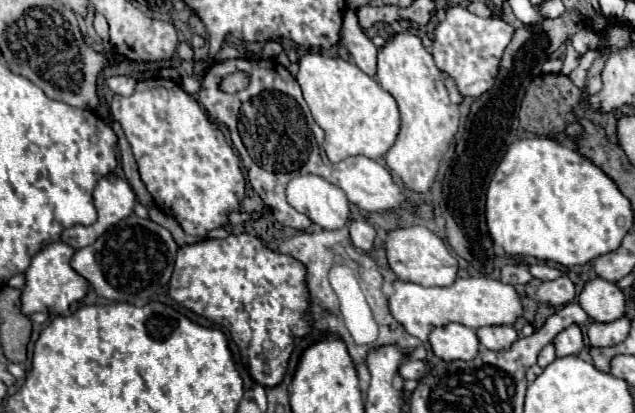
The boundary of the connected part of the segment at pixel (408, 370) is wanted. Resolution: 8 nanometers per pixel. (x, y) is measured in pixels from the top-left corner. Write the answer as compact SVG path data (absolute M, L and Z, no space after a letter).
M408 360L400 368L400 376L404 380L420 380L426 374L426 362L422 360Z

